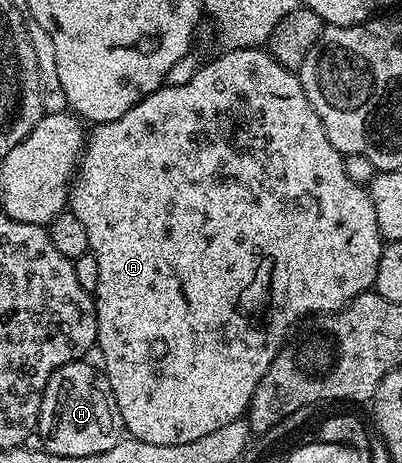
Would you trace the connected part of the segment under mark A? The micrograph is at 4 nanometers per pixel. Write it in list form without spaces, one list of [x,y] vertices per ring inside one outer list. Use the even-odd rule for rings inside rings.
[[[262,47],[257,49],[226,49],[222,51],[222,54],[215,61],[200,66],[187,81],[182,81],[179,85],[169,85],[167,84],[165,87],[157,89],[156,92],[150,93],[140,103],[136,103],[136,107],[132,107],[124,115],[120,115],[120,119],[95,124],[89,130],[86,144],[82,150],[82,160],[78,163],[74,180],[70,186],[70,199],[68,202],[69,212],[74,213],[76,219],[80,219],[80,223],[84,223],[84,231],[88,231],[90,252],[93,253],[96,259],[96,267],[100,267],[100,279],[93,294],[94,310],[98,313],[96,349],[97,352],[102,352],[103,363],[101,362],[101,364],[104,366],[108,383],[112,387],[116,407],[120,407],[125,432],[133,440],[156,443],[157,445],[192,443],[192,439],[201,439],[204,435],[209,435],[210,432],[224,427],[224,423],[239,420],[249,410],[250,400],[260,383],[260,379],[266,374],[268,367],[276,359],[278,352],[282,350],[284,342],[291,336],[291,334],[289,335],[290,328],[298,321],[298,317],[294,313],[299,313],[302,317],[308,316],[309,313],[318,313],[317,315],[334,313],[336,310],[344,308],[348,302],[356,299],[361,293],[373,290],[380,255],[384,248],[384,238],[381,231],[378,230],[376,207],[372,207],[370,190],[367,186],[357,185],[352,183],[352,179],[348,179],[348,171],[344,171],[343,154],[339,153],[336,147],[332,147],[332,143],[312,107],[312,103],[308,103],[308,95],[304,95],[304,87],[300,83],[295,70],[286,69],[269,51]]]

